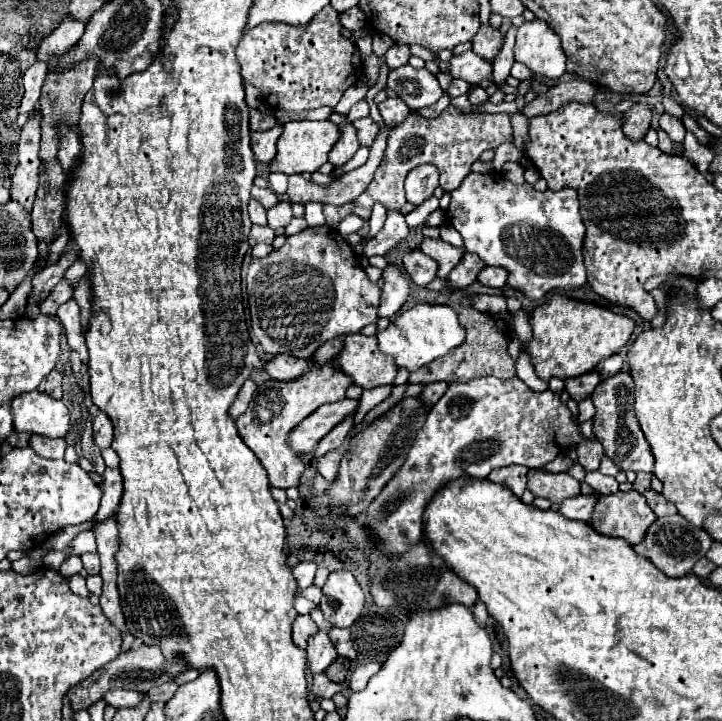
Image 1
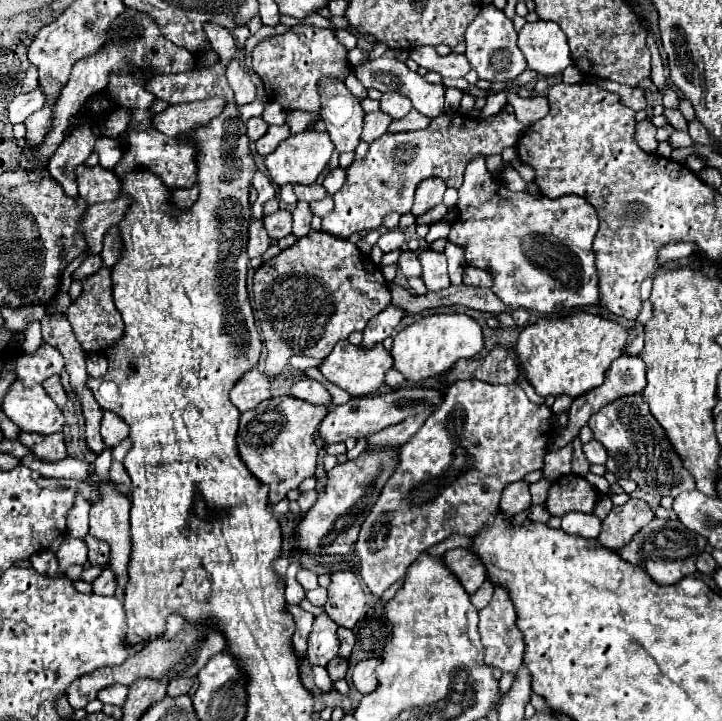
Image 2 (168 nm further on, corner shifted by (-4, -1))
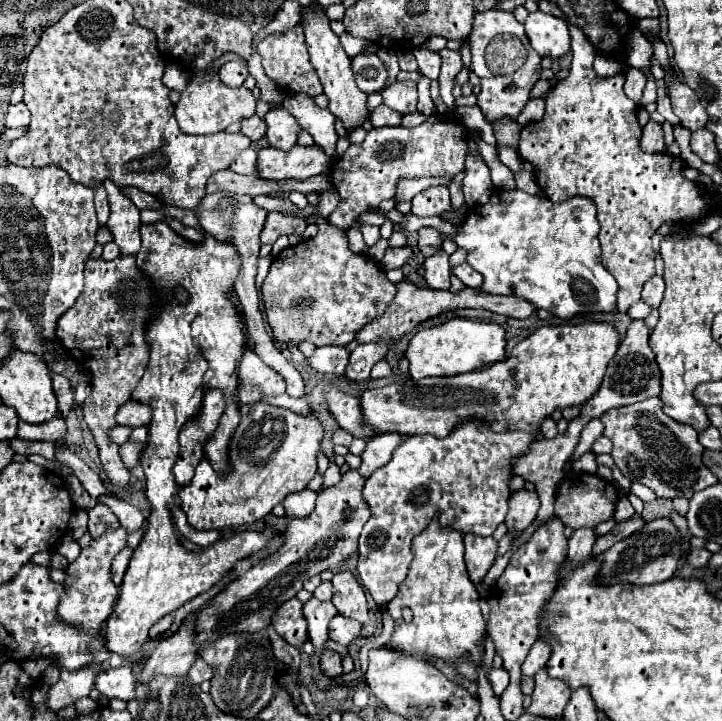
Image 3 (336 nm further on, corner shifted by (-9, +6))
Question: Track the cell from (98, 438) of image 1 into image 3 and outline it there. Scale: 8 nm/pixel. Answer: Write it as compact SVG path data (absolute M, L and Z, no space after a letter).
M127 401L125 405L119 407L115 415L117 425L127 425L127 427L141 427L151 421L151 409L143 403L137 401Z

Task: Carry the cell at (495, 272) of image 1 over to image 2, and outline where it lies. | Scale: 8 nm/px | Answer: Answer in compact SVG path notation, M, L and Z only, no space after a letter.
M472 266L464 268L462 282L466 286L486 286L486 288L490 288L490 284L492 284L490 274L486 270L478 270L478 268L472 268Z

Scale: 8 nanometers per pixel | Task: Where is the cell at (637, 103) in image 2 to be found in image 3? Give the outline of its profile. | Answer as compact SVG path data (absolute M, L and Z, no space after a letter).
M649 77L649 79L647 79L647 85L645 85L645 89L643 89L643 97L641 97L639 105L643 107L643 105L647 105L647 103L653 103L655 99L657 99L657 87L655 87L655 79L653 79L653 77Z

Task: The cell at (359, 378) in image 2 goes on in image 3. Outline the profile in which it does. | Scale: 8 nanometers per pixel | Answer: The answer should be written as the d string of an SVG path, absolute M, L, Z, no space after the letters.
M321 347L315 351L313 357L307 359L307 363L319 371L329 375L343 375L349 361L349 351L345 347Z

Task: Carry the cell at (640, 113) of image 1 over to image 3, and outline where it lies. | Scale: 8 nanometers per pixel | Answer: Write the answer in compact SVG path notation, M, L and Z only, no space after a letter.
M651 121L643 127L643 137L641 137L641 149L645 153L663 153L665 151L665 141L663 141L663 131L661 125Z

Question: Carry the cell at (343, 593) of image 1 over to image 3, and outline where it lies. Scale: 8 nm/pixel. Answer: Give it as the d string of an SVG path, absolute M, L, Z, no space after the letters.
M341 571L333 577L333 605L343 617L365 621L369 607L363 587L351 571Z

